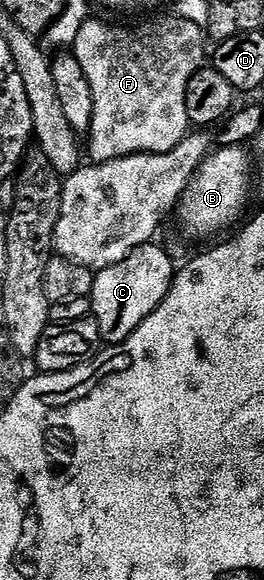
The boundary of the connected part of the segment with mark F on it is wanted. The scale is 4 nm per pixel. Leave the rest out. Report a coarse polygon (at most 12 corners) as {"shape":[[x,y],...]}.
{"shape":[[89,18],[74,55],[98,164],[174,150],[206,32]]}

